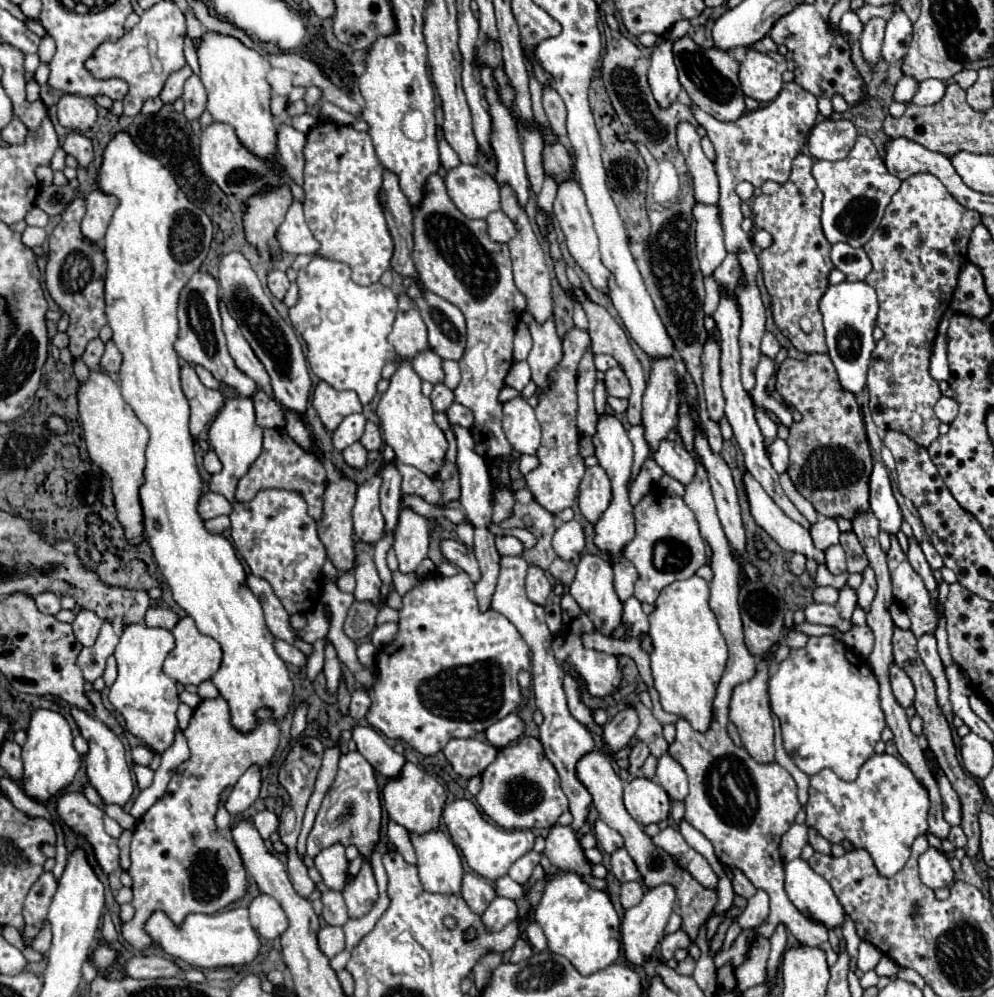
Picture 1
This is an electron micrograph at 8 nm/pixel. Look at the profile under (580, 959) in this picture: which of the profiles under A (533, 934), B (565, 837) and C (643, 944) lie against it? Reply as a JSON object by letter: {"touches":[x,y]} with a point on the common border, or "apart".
{"A":{"touches":[542,930]},"B":{"touches":[581,875]},"C":{"touches":[620,937]}}

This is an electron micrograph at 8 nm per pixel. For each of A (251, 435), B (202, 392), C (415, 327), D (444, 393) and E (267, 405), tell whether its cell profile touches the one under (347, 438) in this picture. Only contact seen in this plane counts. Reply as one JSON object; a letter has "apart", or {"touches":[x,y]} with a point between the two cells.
{"A":"apart","B":"apart","C":"apart","D":"apart","E":"apart"}

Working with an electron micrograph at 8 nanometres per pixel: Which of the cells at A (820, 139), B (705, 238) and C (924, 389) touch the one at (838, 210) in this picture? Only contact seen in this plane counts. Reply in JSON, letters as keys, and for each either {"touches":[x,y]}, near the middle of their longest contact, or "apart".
{"A":{"touches":[844,157]},"B":"apart","C":{"touches":[883,214]}}

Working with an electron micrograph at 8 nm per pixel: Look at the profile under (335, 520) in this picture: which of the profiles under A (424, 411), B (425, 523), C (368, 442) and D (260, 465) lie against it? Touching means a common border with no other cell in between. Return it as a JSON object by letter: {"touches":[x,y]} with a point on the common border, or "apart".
{"A":"apart","B":"apart","C":"apart","D":{"touches":[322,502]}}

